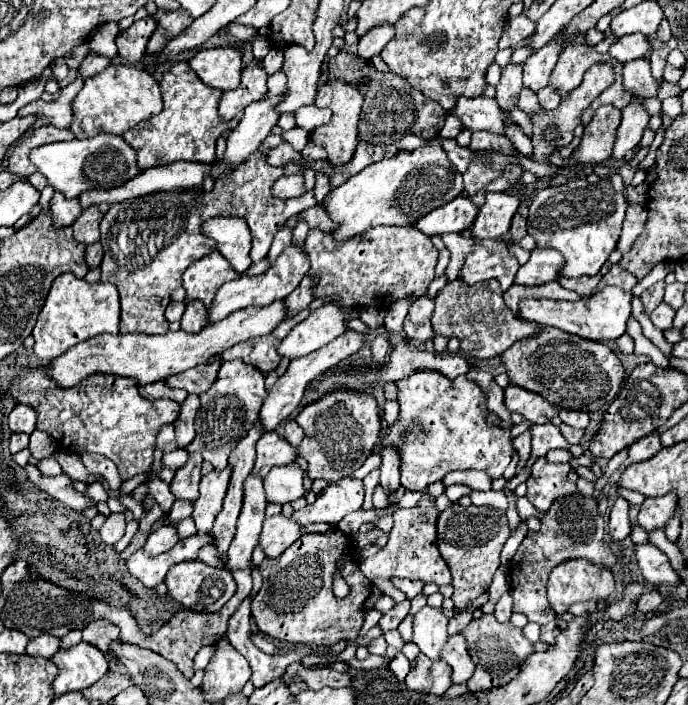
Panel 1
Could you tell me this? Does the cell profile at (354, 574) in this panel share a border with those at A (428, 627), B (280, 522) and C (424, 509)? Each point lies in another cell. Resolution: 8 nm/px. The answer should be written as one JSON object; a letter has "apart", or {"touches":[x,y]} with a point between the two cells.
{"A":"apart","B":{"touches":[285,549]},"C":{"touches":[363,573]}}

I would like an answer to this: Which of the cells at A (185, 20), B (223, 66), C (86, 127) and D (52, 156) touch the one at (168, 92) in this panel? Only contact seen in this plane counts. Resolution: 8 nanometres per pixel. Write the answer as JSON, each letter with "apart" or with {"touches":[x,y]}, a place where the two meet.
{"A":"apart","B":{"touches":[200,79]},"C":{"touches":[152,115]},"D":{"touches":[133,149]}}

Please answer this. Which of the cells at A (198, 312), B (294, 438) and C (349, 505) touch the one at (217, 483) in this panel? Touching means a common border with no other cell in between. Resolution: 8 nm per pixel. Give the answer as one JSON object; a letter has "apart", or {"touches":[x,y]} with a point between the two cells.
{"A":"apart","B":"apart","C":"apart"}

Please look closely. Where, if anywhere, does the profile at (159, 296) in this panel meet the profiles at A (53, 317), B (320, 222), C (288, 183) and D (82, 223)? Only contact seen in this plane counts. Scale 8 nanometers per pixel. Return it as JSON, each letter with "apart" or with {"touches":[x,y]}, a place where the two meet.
{"A":{"touches":[119,299]},"B":{"touches":[298,213]},"C":{"touches":[280,197]},"D":{"touches":[99,228]}}

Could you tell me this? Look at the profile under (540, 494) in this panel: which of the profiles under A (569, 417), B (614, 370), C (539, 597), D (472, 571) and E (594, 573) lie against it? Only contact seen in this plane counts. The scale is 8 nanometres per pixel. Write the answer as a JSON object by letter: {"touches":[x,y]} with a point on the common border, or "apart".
{"A":"apart","B":"apart","C":{"touches":[559,499]},"D":"apart","E":"apart"}

